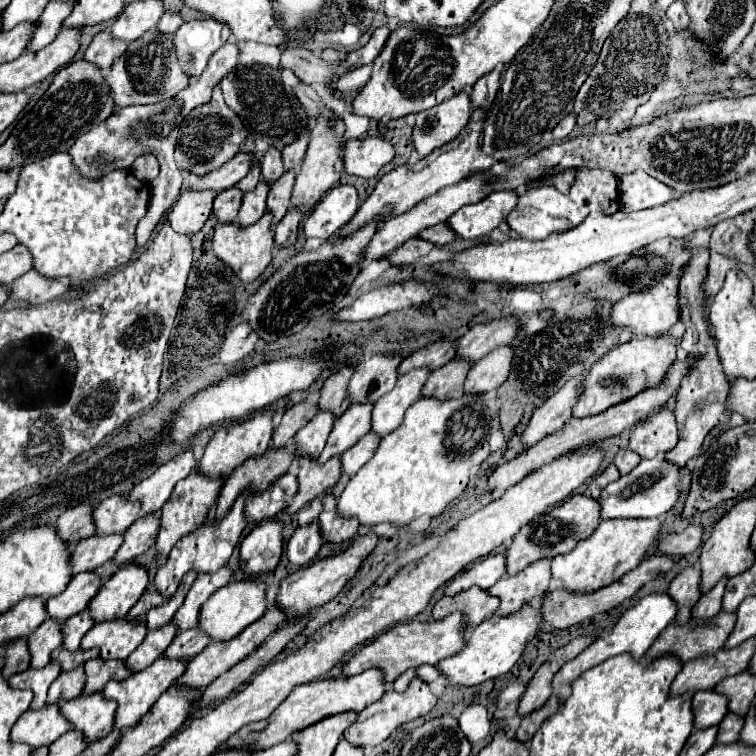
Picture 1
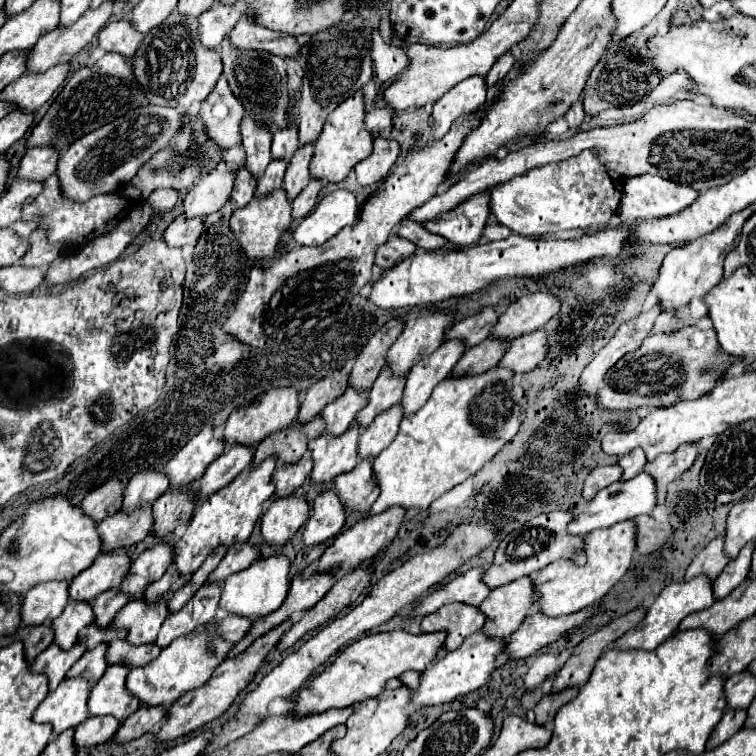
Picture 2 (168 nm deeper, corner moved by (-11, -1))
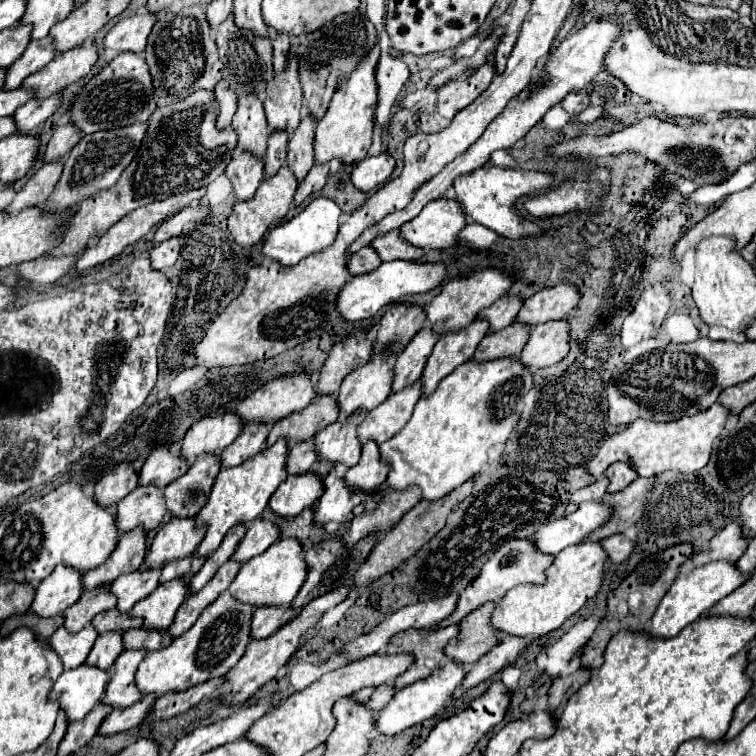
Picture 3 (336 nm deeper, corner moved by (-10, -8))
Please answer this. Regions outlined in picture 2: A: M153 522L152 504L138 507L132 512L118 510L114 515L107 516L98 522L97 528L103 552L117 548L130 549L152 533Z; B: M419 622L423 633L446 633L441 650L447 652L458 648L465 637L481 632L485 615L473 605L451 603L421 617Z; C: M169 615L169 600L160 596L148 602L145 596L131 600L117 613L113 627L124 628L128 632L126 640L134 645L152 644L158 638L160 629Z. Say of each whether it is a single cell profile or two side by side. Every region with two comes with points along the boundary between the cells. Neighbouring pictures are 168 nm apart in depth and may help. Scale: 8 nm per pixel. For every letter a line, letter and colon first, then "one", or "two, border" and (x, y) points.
A: one
B: one
C: one

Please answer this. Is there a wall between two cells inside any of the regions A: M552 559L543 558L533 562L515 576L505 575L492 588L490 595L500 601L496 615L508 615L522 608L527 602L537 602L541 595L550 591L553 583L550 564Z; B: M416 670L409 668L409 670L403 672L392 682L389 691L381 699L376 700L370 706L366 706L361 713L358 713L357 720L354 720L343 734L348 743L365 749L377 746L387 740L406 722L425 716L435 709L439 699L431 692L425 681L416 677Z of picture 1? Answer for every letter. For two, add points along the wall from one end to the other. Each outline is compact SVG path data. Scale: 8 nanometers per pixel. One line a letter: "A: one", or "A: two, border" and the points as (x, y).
A: one
B: two, border (415, 676), (403, 691), (396, 691), (390, 688)

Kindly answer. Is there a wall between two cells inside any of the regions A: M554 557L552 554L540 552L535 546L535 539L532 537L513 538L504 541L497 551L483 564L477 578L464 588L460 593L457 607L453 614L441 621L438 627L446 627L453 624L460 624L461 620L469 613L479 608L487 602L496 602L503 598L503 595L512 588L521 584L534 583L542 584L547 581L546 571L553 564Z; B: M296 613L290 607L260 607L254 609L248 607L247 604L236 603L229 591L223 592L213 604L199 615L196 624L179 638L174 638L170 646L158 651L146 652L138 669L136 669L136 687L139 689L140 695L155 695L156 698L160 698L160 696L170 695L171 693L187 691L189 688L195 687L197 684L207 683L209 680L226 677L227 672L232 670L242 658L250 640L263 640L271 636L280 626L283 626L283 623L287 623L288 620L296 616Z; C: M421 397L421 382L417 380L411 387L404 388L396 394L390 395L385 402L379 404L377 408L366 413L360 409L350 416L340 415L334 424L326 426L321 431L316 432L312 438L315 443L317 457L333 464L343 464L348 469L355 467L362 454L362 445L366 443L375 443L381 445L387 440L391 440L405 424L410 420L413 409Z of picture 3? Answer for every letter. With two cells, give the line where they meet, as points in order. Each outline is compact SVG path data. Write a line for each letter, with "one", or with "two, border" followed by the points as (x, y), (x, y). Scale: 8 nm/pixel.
A: one
B: two, border (254, 609), (248, 625), (249, 631), (247, 634), (250, 639)
C: two, border (366, 413), (355, 432), (357, 439), (362, 444)

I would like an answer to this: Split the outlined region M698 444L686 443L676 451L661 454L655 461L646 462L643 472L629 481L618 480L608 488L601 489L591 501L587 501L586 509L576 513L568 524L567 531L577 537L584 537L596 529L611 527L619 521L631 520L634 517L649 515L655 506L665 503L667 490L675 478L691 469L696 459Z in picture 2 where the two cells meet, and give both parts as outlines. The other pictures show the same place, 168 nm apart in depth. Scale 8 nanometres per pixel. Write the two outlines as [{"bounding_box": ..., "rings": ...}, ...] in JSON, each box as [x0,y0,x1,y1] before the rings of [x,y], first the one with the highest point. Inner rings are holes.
[{"bounding_box":[643,443,698,504],"rings":[[[686,443],[676,451],[661,454],[655,461],[646,462],[643,472],[646,472],[655,482],[657,504],[665,503],[667,490],[675,478],[691,469],[696,459],[698,444]]]},{"bounding_box":[567,472,657,537],"rings":[[[641,472],[629,481],[618,480],[616,483],[608,485],[608,488],[601,489],[591,501],[587,502],[586,509],[576,513],[567,527],[568,533],[577,537],[584,537],[596,529],[611,527],[619,521],[651,514],[657,505],[655,482],[646,472]]]}]

